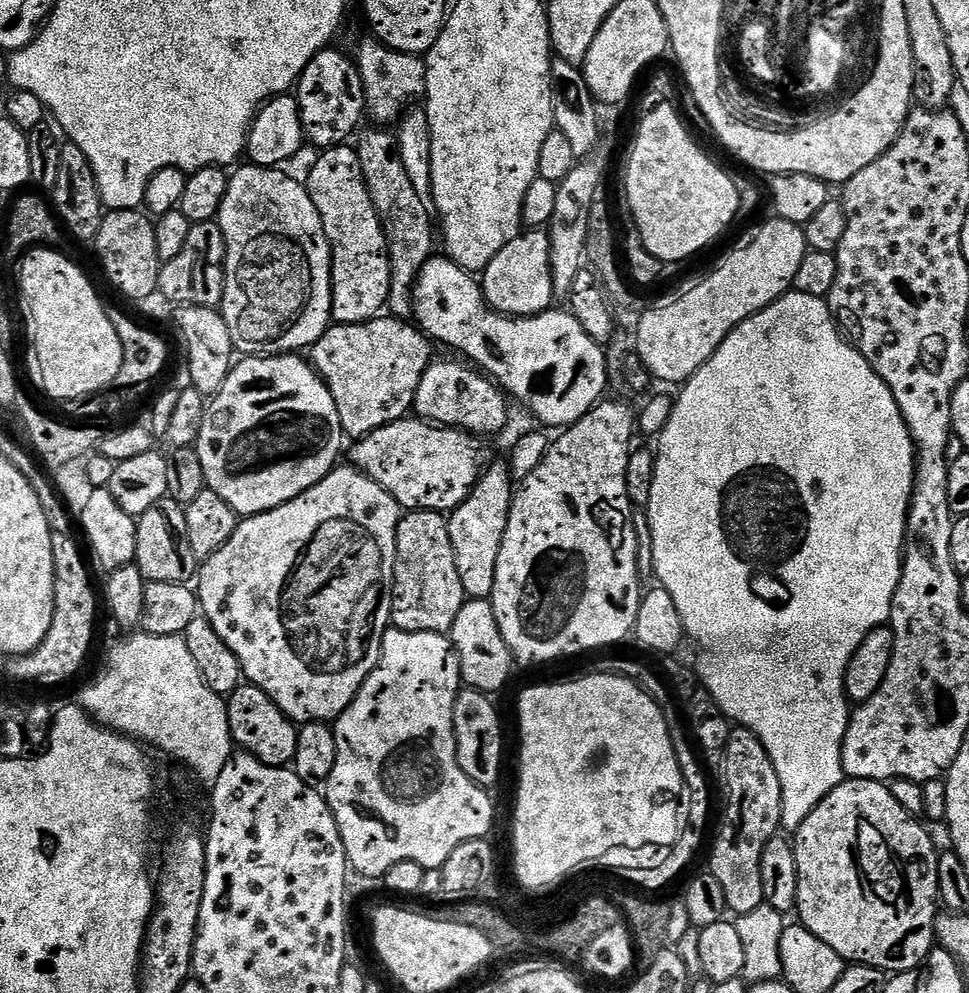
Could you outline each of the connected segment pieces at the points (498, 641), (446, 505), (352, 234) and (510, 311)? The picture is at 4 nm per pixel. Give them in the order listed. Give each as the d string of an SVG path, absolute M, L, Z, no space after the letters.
M465 599L462 610L458 610L458 618L454 618L450 639L453 650L458 654L461 681L467 687L497 694L507 686L514 661L512 651L506 646L506 638L502 638L502 630L498 630L498 618L494 618L491 599Z
M419 418L396 420L368 436L359 437L353 444L356 445L352 448L351 467L378 482L382 490L397 500L401 509L409 512L451 514L466 502L493 459L481 437Z
M352 146L323 149L308 172L306 187L332 245L332 319L338 324L364 324L388 308L392 267L388 240L362 174L360 153L348 147Z
M524 230L515 236L482 273L486 302L503 316L537 316L549 311L554 304L554 278L550 270L550 238L544 230Z

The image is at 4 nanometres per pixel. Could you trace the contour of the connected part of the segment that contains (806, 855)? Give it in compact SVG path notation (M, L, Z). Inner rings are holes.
M848 778L814 806L810 818L794 834L799 923L814 938L822 938L845 962L874 966L889 974L913 972L927 960L937 943L940 852L920 822L894 798L887 783Z

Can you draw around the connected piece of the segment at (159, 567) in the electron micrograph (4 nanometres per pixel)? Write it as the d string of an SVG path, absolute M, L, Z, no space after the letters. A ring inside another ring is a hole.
M170 498L159 500L146 514L136 520L136 558L134 564L140 568L145 581L148 582L178 582L188 584L197 575L198 561L194 558L194 550L190 550L190 538L186 538L186 518L184 508L174 503Z

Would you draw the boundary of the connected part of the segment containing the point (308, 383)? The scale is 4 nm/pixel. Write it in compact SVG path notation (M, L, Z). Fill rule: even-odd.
M289 354L237 359L220 392L211 397L194 447L207 488L230 502L237 517L247 518L274 510L322 482L337 467L344 443L334 394L303 355Z

